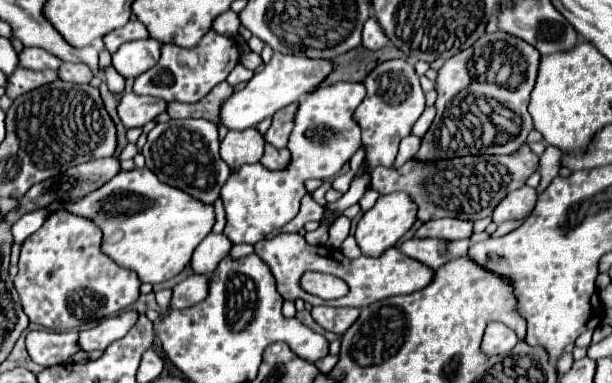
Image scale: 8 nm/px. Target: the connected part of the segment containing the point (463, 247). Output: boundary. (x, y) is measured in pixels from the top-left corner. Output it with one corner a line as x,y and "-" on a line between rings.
415,237
415,239
403,241
399,249
401,249
401,253
425,263
431,269
439,269
447,261
461,257
461,255
467,255
469,247
471,247
469,239
441,241
441,239
433,239
433,237
425,237
425,239

